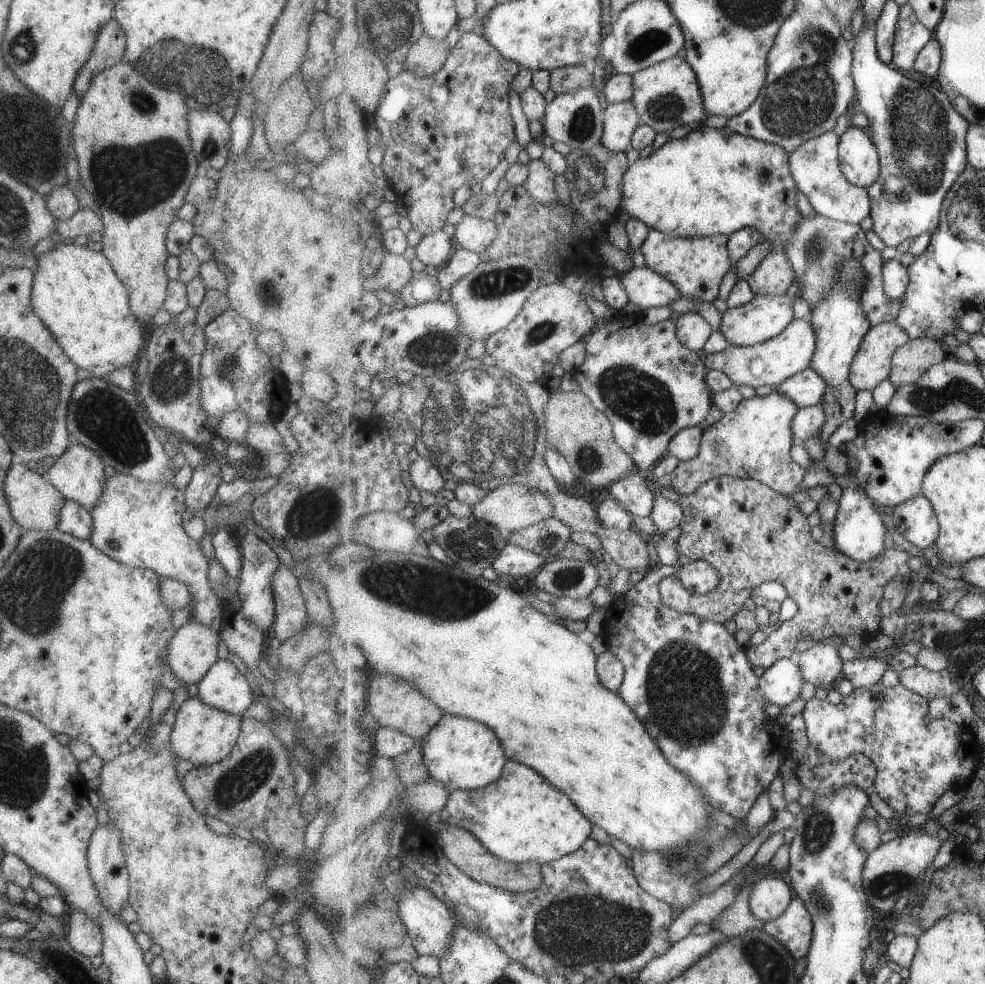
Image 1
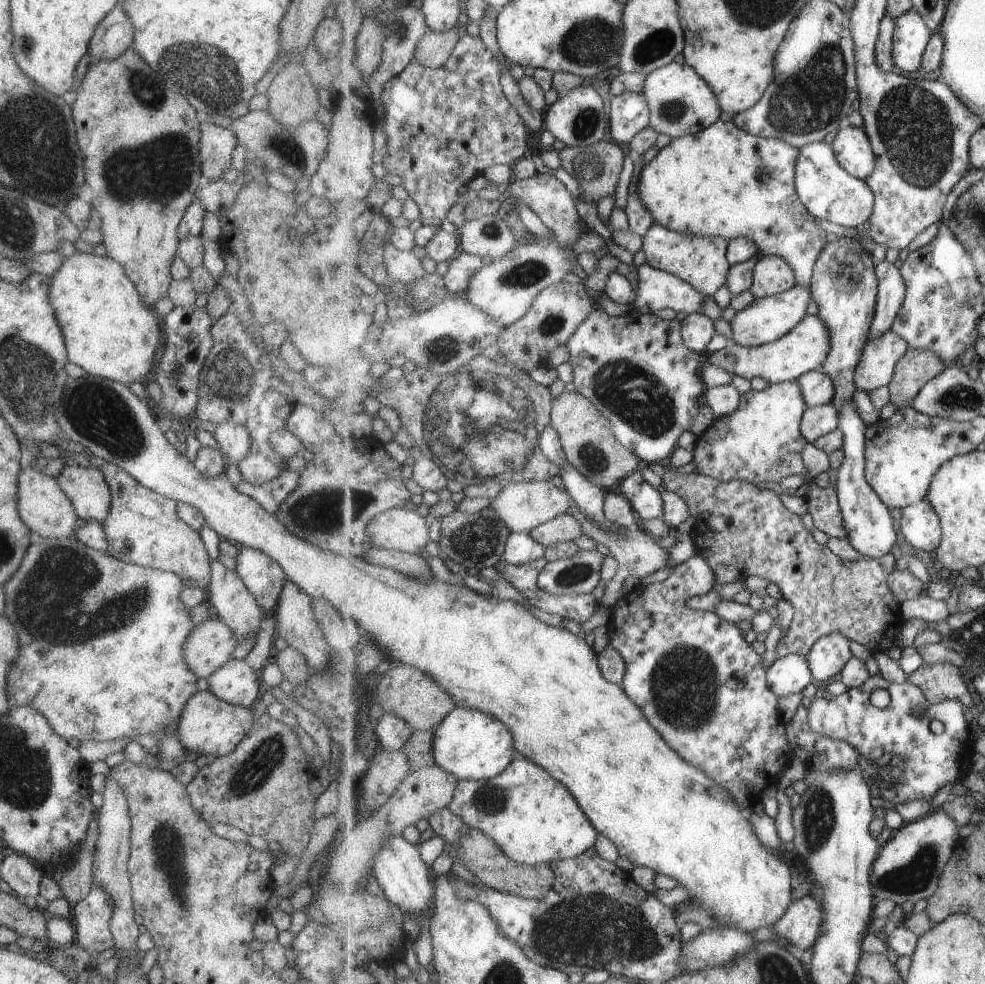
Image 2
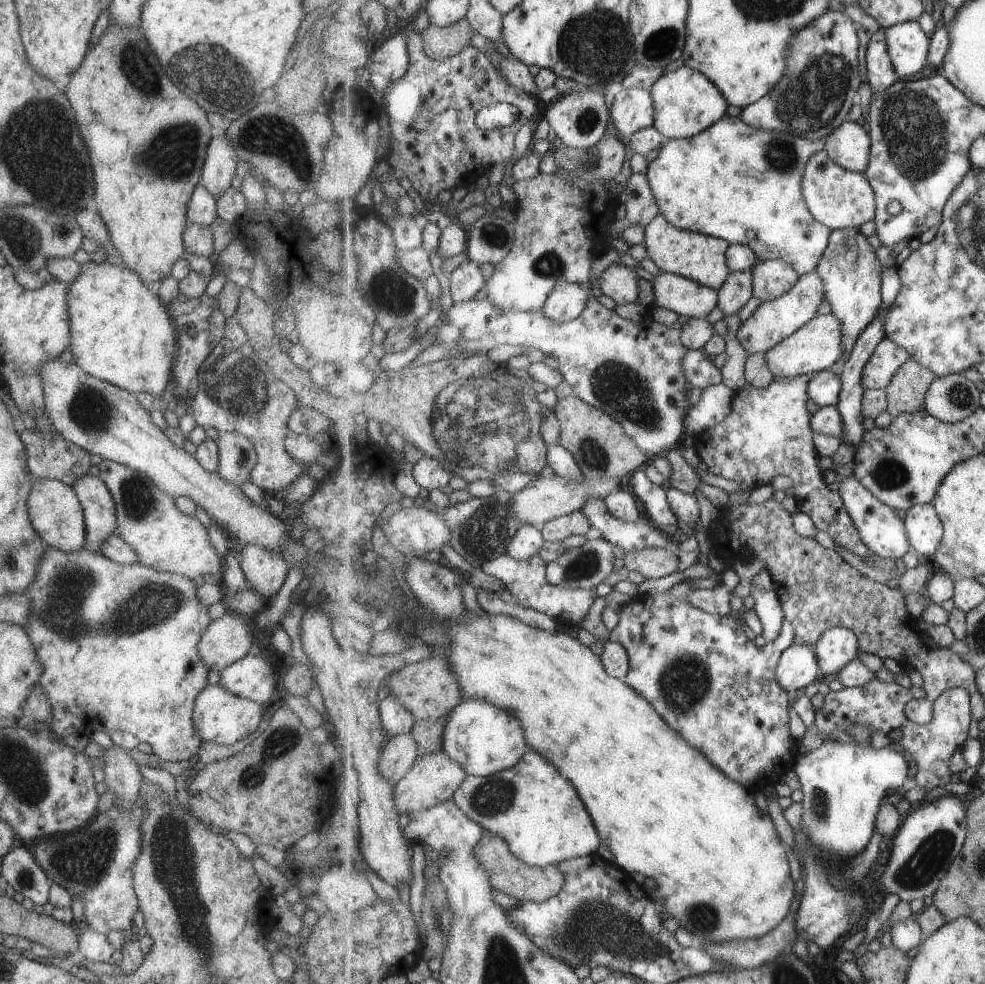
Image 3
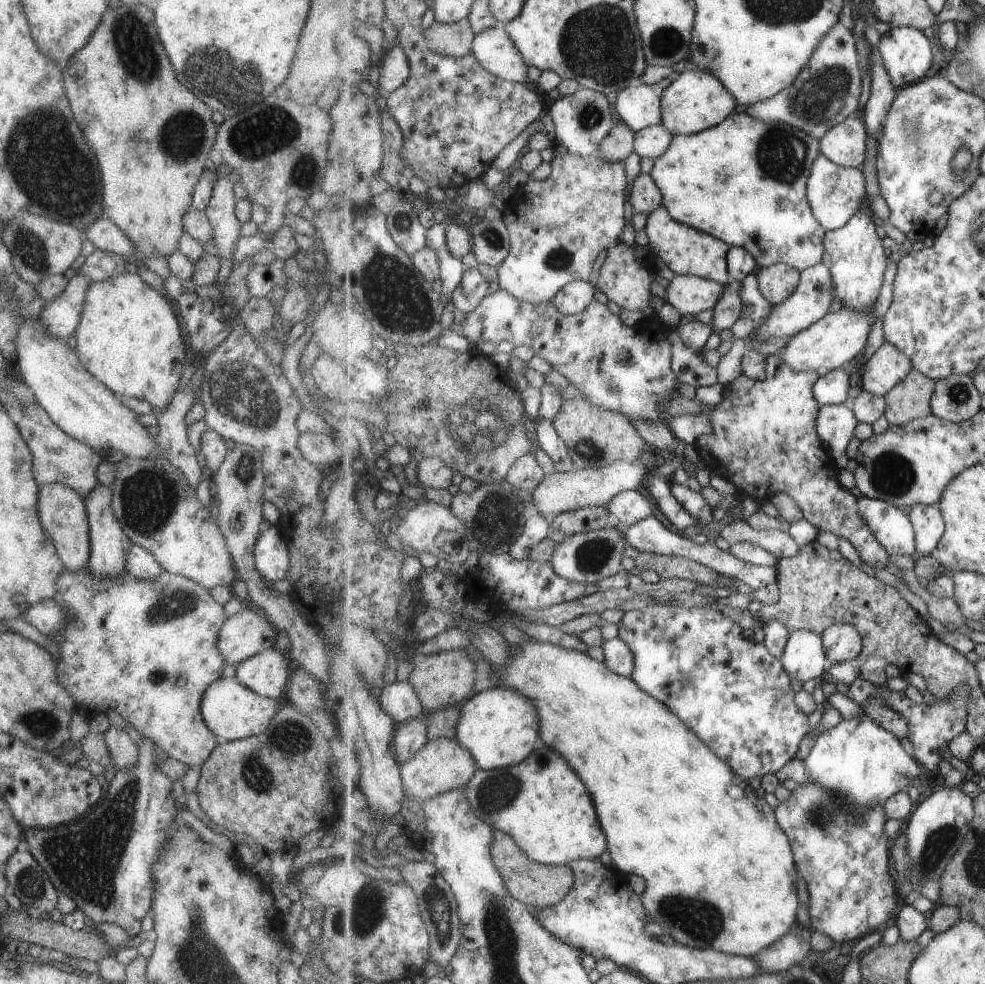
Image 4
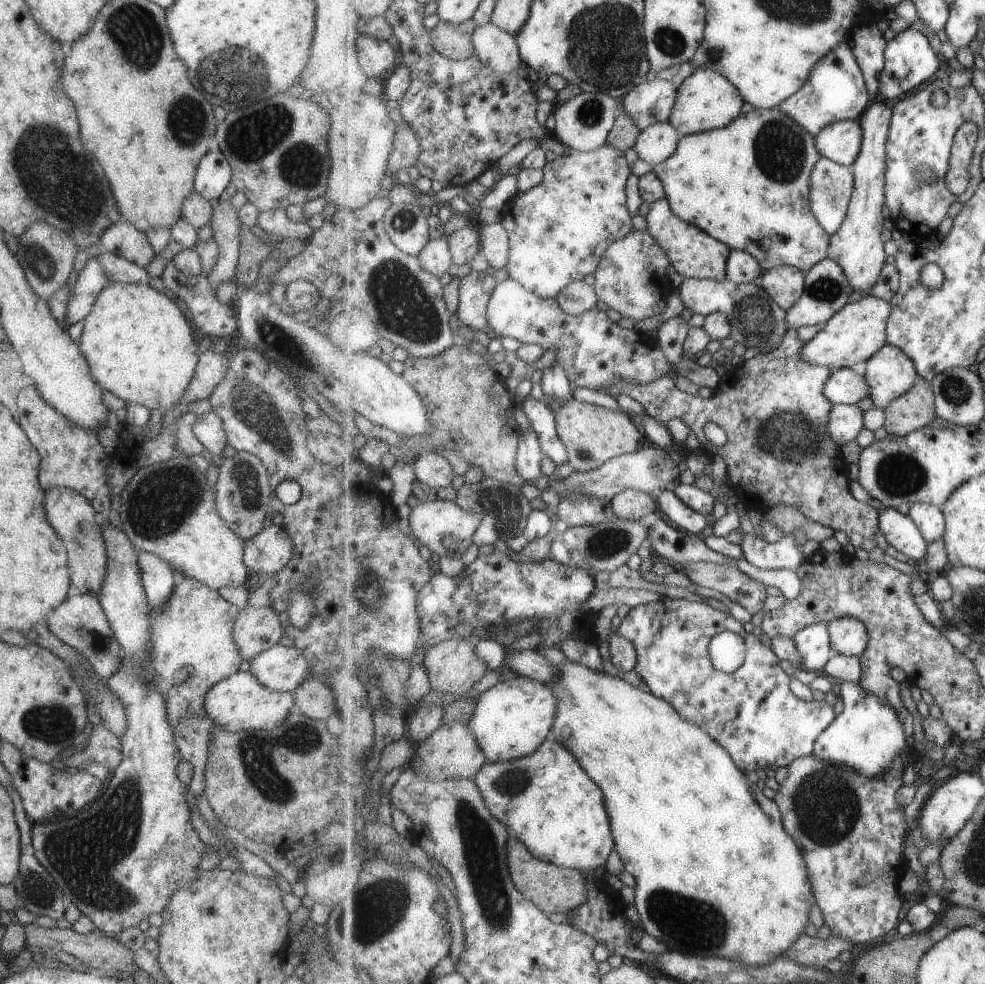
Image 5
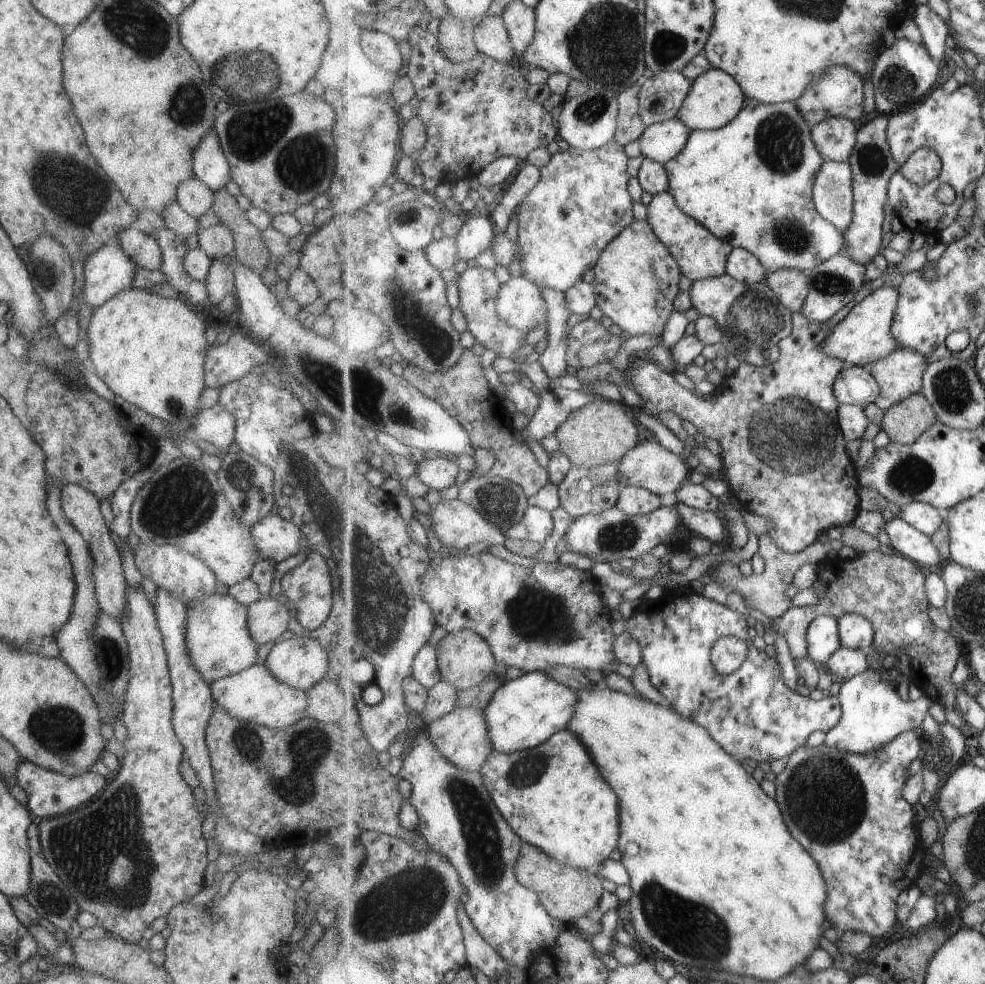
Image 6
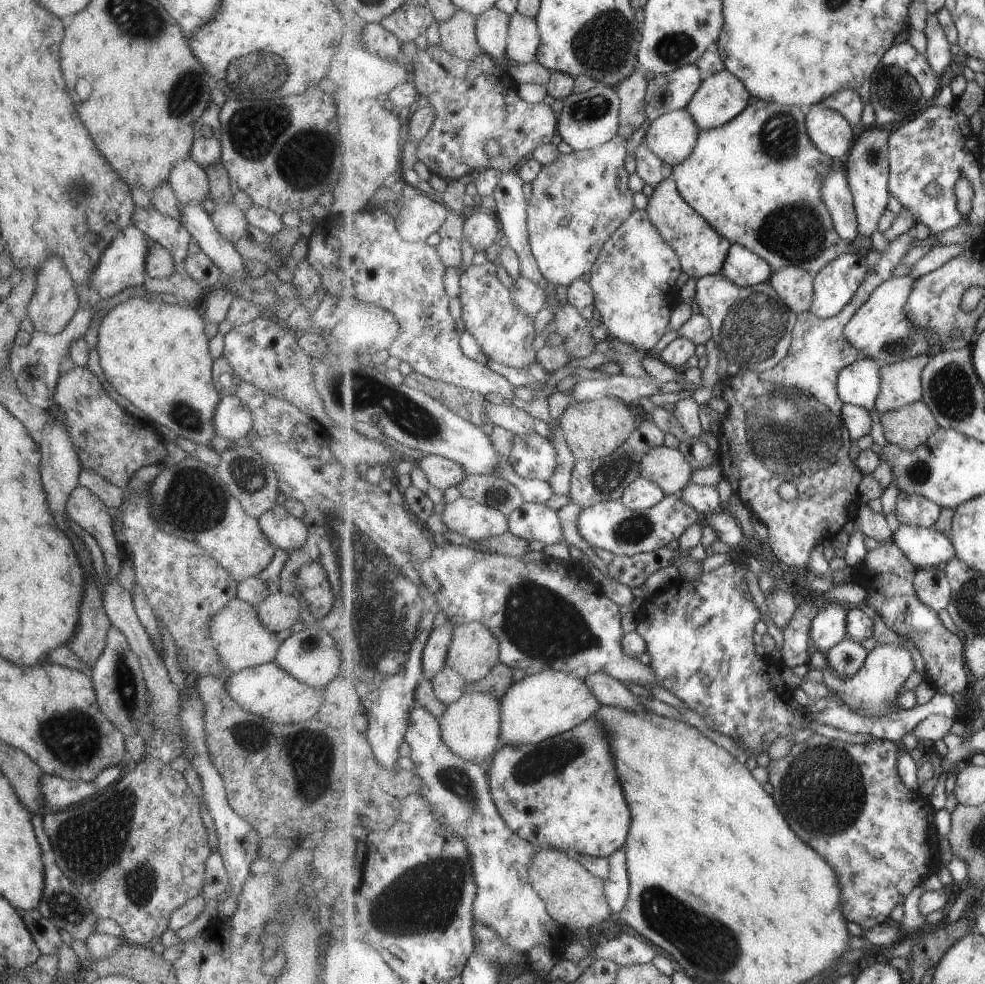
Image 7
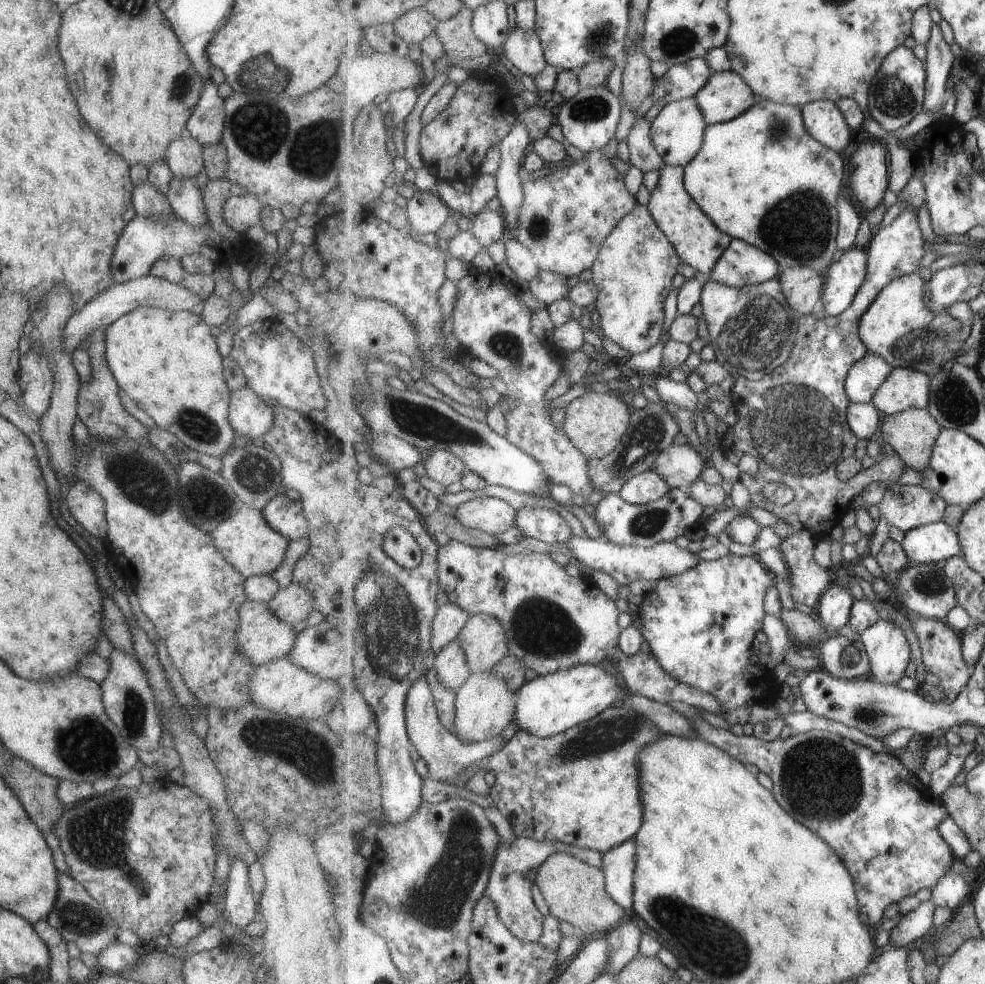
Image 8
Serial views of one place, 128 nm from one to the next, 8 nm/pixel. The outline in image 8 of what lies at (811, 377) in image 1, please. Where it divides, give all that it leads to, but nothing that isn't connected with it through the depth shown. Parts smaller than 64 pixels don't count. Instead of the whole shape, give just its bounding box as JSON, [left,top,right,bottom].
[846,349,894,403]

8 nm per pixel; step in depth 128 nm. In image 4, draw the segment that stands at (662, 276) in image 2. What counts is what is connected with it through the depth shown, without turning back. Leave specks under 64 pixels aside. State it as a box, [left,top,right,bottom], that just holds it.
[665,275,725,316]

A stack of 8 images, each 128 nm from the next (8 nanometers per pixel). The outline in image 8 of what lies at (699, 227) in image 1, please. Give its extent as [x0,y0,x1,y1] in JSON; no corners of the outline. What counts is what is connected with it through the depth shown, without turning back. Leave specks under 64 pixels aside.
[685,99,847,274]

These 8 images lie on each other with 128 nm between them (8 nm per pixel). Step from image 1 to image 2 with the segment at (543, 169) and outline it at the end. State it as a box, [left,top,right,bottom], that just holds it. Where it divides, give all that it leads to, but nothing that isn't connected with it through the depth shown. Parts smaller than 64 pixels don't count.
[466,173,581,327]

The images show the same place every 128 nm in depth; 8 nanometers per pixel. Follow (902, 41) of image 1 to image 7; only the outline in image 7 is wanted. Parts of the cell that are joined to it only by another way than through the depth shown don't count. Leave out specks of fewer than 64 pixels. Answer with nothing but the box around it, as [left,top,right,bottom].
[871,41,940,129]

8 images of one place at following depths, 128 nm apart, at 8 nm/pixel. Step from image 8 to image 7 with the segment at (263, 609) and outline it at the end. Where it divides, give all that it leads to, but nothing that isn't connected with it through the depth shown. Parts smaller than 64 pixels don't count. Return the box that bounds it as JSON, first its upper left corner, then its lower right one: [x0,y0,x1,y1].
[209,598,279,673]

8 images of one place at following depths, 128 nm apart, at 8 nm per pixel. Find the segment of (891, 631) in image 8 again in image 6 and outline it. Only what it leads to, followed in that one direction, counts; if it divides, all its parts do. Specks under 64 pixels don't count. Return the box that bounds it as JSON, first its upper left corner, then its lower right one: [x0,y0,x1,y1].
[824,669,935,754]

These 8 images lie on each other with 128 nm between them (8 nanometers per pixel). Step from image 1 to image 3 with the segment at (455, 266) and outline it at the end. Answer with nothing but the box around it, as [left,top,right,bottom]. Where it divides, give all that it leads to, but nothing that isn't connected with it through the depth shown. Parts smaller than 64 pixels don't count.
[450,257,486,303]

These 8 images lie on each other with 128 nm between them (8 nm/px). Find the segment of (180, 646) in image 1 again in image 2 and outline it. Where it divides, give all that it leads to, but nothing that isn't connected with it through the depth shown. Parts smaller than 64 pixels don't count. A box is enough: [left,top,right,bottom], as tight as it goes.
[181,615,237,678]

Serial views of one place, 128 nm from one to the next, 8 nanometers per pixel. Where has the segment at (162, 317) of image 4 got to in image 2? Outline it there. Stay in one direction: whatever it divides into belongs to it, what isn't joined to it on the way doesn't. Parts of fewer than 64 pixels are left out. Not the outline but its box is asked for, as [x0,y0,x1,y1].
[47,250,161,385]

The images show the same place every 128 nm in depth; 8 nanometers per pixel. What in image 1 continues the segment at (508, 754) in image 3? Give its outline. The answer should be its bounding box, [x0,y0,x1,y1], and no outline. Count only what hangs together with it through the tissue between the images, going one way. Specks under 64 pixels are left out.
[422,714,508,792]

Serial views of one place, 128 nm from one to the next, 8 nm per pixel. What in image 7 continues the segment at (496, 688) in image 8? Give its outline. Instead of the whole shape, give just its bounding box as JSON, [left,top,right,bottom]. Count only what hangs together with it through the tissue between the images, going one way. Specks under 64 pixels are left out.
[438,692,503,765]

